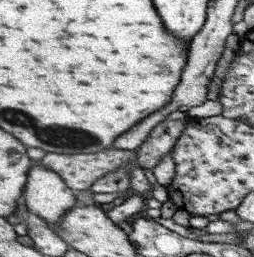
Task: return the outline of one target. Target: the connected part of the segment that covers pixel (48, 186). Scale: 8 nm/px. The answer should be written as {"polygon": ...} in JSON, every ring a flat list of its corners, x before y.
{"polygon":[[34,163,26,176,22,192,31,219,55,226,64,212,76,206,74,192,53,171]]}

